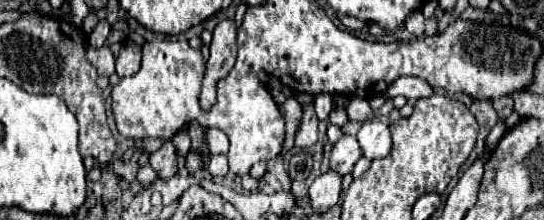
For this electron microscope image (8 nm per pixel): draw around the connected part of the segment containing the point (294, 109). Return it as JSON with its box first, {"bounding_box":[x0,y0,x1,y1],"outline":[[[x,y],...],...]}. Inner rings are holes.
{"bounding_box":[280,97,302,157],"outline":[[[296,97],[286,99],[286,103],[282,105],[282,115],[284,115],[284,121],[286,121],[286,139],[284,139],[280,157],[284,157],[286,153],[292,151],[292,147],[294,147],[294,137],[296,137],[296,131],[298,131],[298,127],[300,127],[302,107],[298,105]]]}

